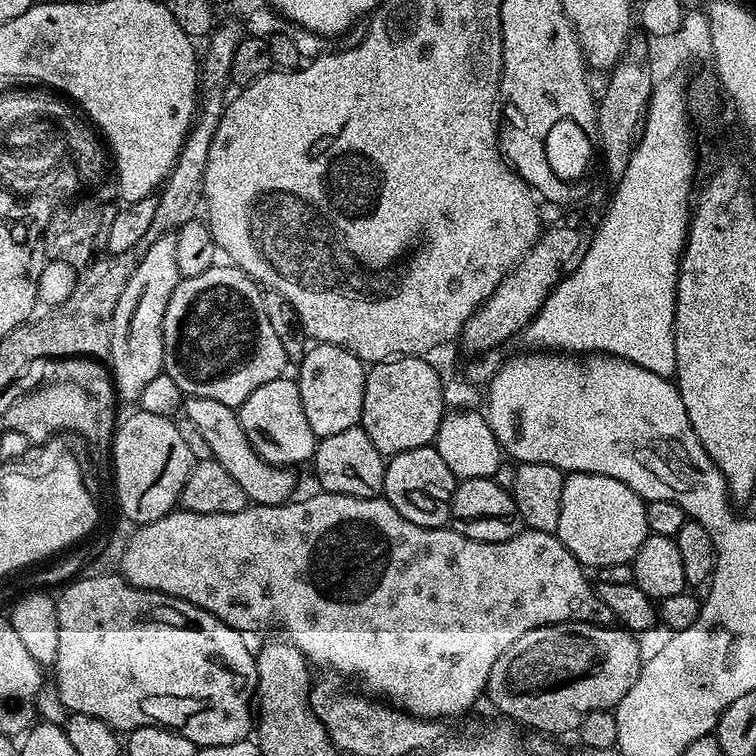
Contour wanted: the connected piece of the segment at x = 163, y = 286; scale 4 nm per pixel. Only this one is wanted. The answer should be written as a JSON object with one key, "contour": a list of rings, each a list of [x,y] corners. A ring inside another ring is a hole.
{"contour":[[[175,235],[158,236],[151,242],[153,244],[141,254],[140,261],[135,261],[122,290],[122,298],[118,298],[118,306],[114,306],[108,356],[110,361],[112,360],[110,373],[115,383],[115,391],[121,401],[139,401],[147,384],[153,381],[156,375],[164,372],[162,322],[166,306],[170,302],[170,294],[174,294],[182,279],[178,262],[174,258]]]}

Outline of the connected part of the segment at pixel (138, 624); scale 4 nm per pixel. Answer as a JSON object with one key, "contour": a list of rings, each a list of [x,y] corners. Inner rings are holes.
{"contour":[[[119,574],[88,575],[73,579],[56,600],[56,692],[67,711],[96,716],[117,730],[156,724],[190,738],[197,749],[249,739],[254,728],[256,657],[242,633],[190,602],[136,588]]]}

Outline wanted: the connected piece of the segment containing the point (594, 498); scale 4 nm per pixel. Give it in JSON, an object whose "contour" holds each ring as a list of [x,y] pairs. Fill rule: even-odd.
{"contour":[[[573,472],[562,490],[562,514],[558,514],[555,535],[574,554],[585,569],[631,564],[644,539],[650,535],[646,526],[646,501],[630,486],[602,474]]]}

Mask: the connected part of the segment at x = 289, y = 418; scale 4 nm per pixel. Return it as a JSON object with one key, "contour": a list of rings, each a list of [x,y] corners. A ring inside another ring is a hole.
{"contour":[[[281,378],[266,382],[266,386],[258,386],[258,390],[240,404],[238,415],[250,446],[266,463],[297,466],[307,460],[309,463],[315,457],[318,438],[314,430],[310,430],[306,410],[302,410],[302,394],[295,379]]]}

